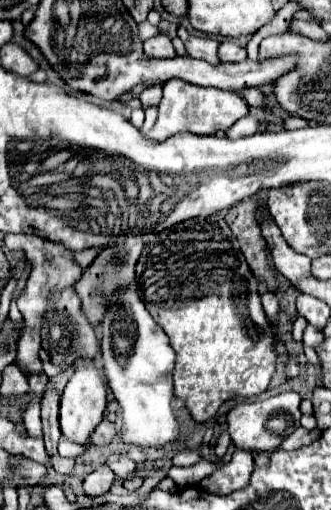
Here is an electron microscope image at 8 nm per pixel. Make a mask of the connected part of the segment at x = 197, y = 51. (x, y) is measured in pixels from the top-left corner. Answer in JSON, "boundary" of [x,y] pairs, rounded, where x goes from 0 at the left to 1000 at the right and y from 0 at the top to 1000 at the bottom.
{"boundary":[[[541,53],[541,73],[565,96],[565,108],[583,112],[583,116],[613,116],[637,127],[656,127],[662,124],[662,112],[656,112],[656,92],[662,84],[644,80],[644,76],[625,76],[625,73],[595,73],[595,69],[571,69],[571,61],[559,53]]]}

